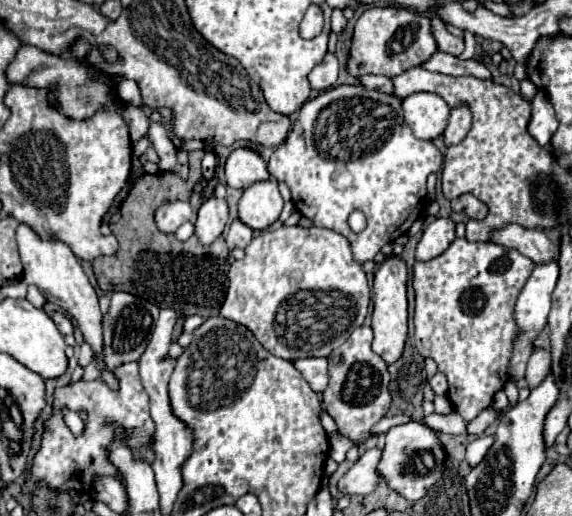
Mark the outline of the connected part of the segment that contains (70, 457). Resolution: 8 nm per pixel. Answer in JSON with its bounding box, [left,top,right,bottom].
[21,362,155,496]

